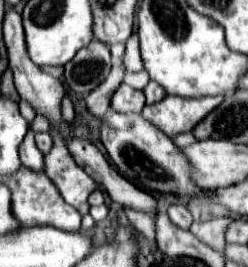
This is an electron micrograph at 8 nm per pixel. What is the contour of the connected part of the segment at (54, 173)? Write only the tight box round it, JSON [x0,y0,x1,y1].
[43,132,97,214]

